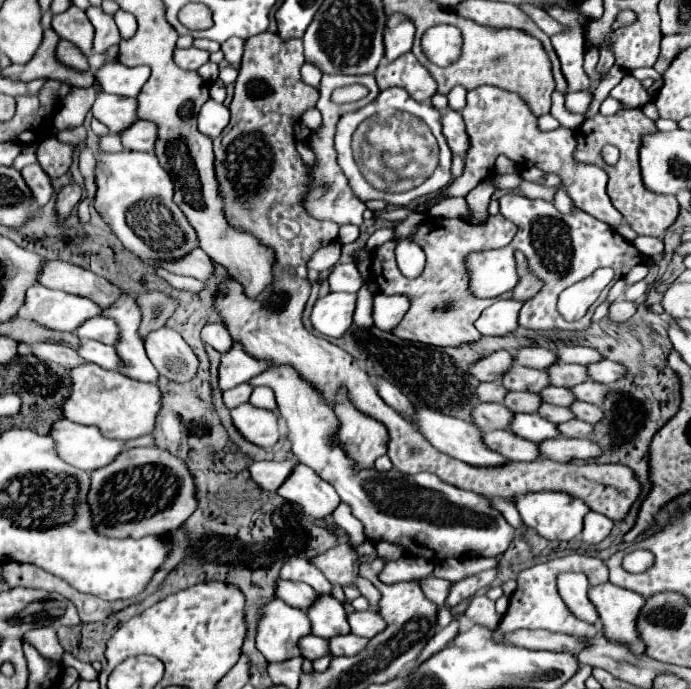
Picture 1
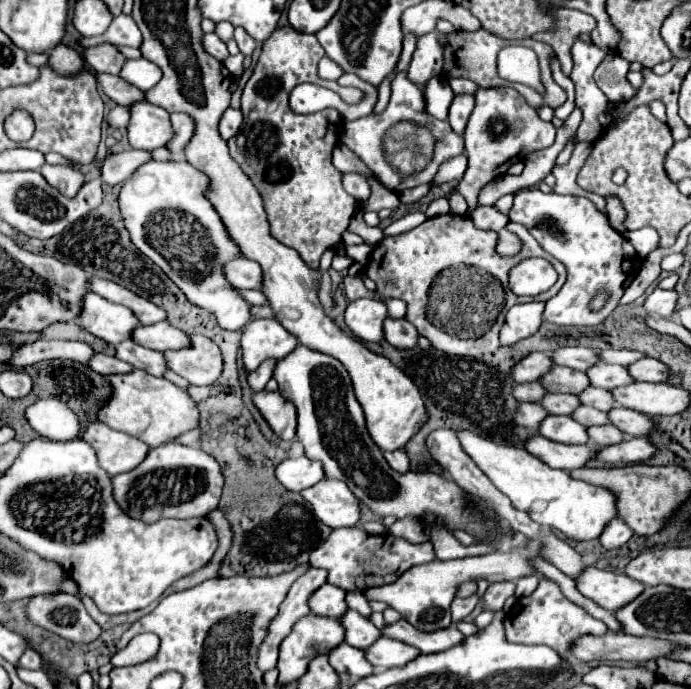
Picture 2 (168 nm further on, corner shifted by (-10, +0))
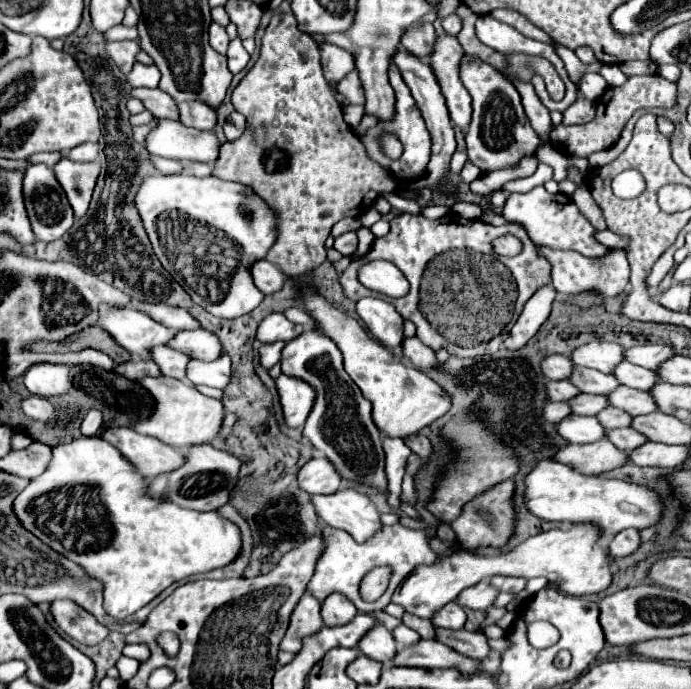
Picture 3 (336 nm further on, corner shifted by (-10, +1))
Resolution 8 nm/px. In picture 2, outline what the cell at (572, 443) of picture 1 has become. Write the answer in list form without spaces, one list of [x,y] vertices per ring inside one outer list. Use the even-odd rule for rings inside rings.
[[[629,438],[623,444],[599,448],[593,458],[609,464],[637,464],[655,454],[655,446],[647,438]]]

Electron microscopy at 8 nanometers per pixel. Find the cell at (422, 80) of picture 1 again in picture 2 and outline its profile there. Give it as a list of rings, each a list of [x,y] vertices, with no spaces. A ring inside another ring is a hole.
[[[437,32],[425,34],[417,40],[417,50],[413,52],[407,78],[423,86],[431,76],[439,76],[443,66],[443,48],[437,42]]]

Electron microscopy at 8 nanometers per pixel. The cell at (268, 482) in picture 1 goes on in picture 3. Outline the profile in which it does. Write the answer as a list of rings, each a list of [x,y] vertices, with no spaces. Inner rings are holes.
[[[315,457],[309,463],[305,463],[301,467],[297,479],[299,479],[299,487],[311,495],[315,495],[315,493],[329,495],[343,487],[341,475],[335,473],[329,459],[325,459],[325,457]]]

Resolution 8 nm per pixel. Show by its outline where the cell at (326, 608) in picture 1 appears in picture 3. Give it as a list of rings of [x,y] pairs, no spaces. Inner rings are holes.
[[[377,625],[375,629],[371,629],[361,641],[359,641],[359,651],[363,655],[367,655],[369,659],[375,659],[379,663],[387,663],[397,655],[397,645],[395,639],[391,635],[391,631],[387,631],[383,625]]]

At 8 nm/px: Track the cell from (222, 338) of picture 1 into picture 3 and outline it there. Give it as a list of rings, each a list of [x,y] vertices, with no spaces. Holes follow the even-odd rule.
[[[157,173],[141,183],[135,203],[145,223],[155,255],[171,273],[171,277],[189,293],[189,297],[197,305],[205,307],[207,313],[223,319],[237,319],[245,313],[251,313],[263,301],[265,295],[255,287],[251,279],[251,267],[255,261],[263,259],[267,251],[275,245],[279,225],[277,213],[255,191],[251,191],[247,185],[223,181],[215,175],[199,179],[185,173]]]

